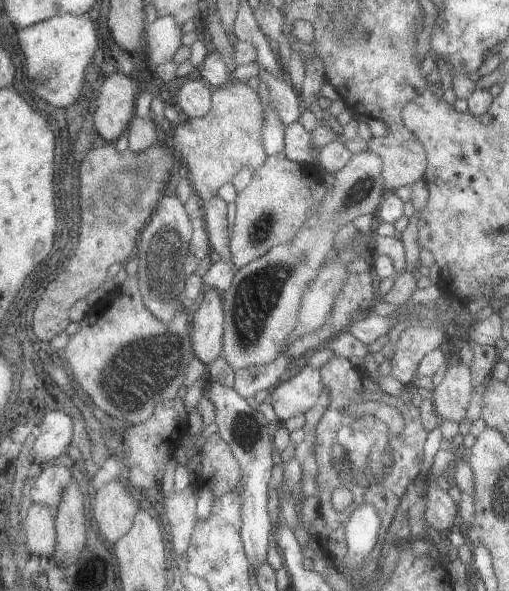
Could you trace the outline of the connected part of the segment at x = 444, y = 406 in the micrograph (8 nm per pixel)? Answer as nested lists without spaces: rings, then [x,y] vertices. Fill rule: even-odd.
[[[458,360],[448,363],[444,378],[432,391],[434,414],[460,423],[465,418],[472,392],[469,366]]]

